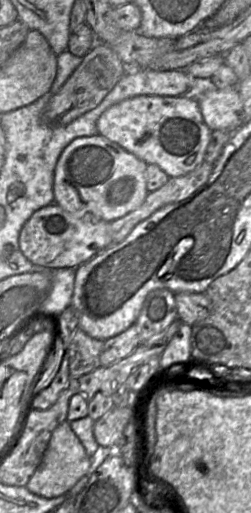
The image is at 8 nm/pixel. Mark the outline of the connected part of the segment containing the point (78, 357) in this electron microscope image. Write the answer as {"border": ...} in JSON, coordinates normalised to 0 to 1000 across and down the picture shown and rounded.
{"border":[[[315,637],[299,643],[267,678],[275,723],[287,737],[351,729],[402,713],[398,690],[414,667],[355,655]]]}

